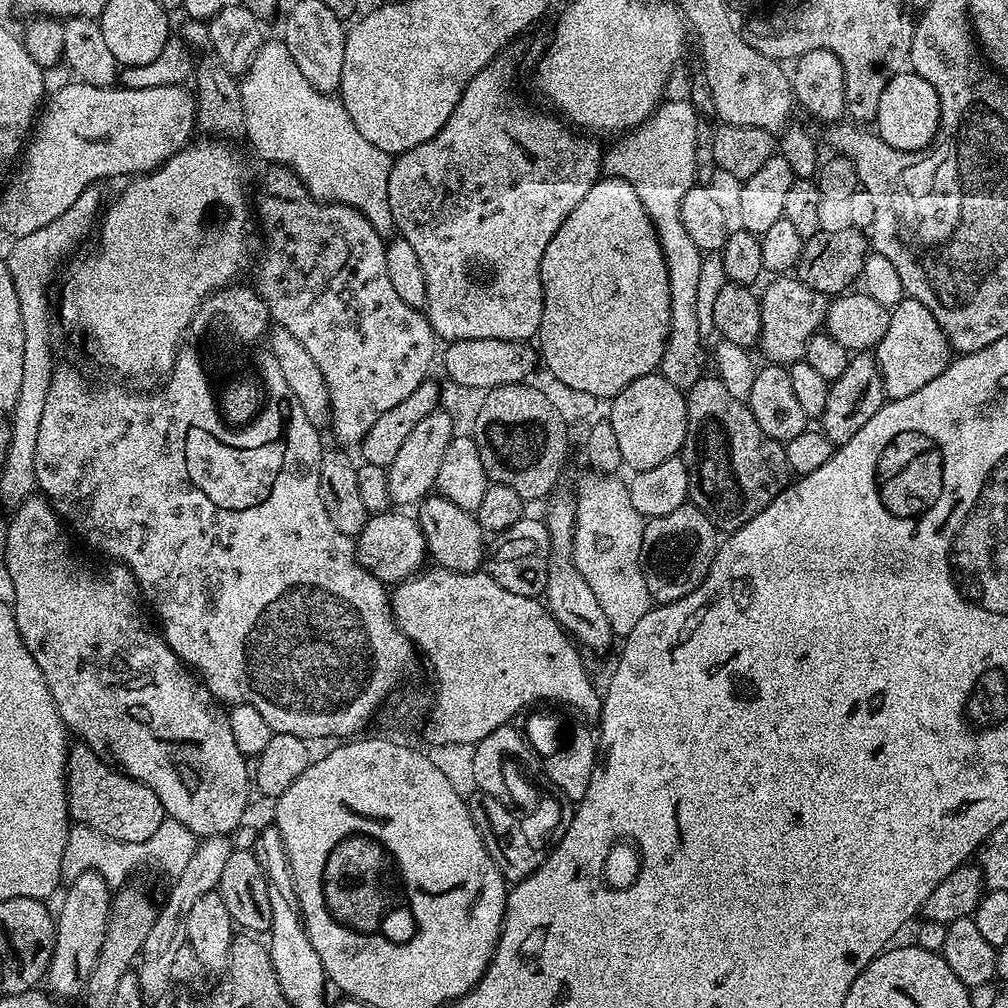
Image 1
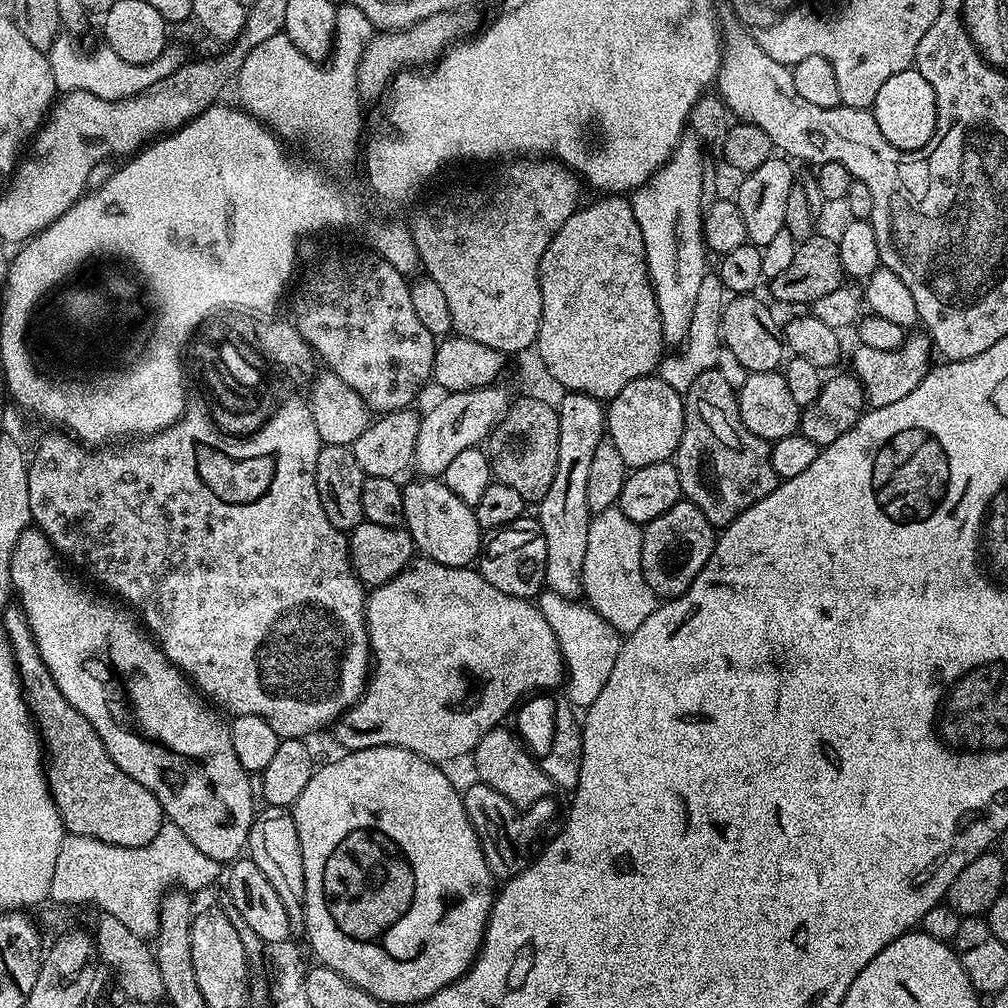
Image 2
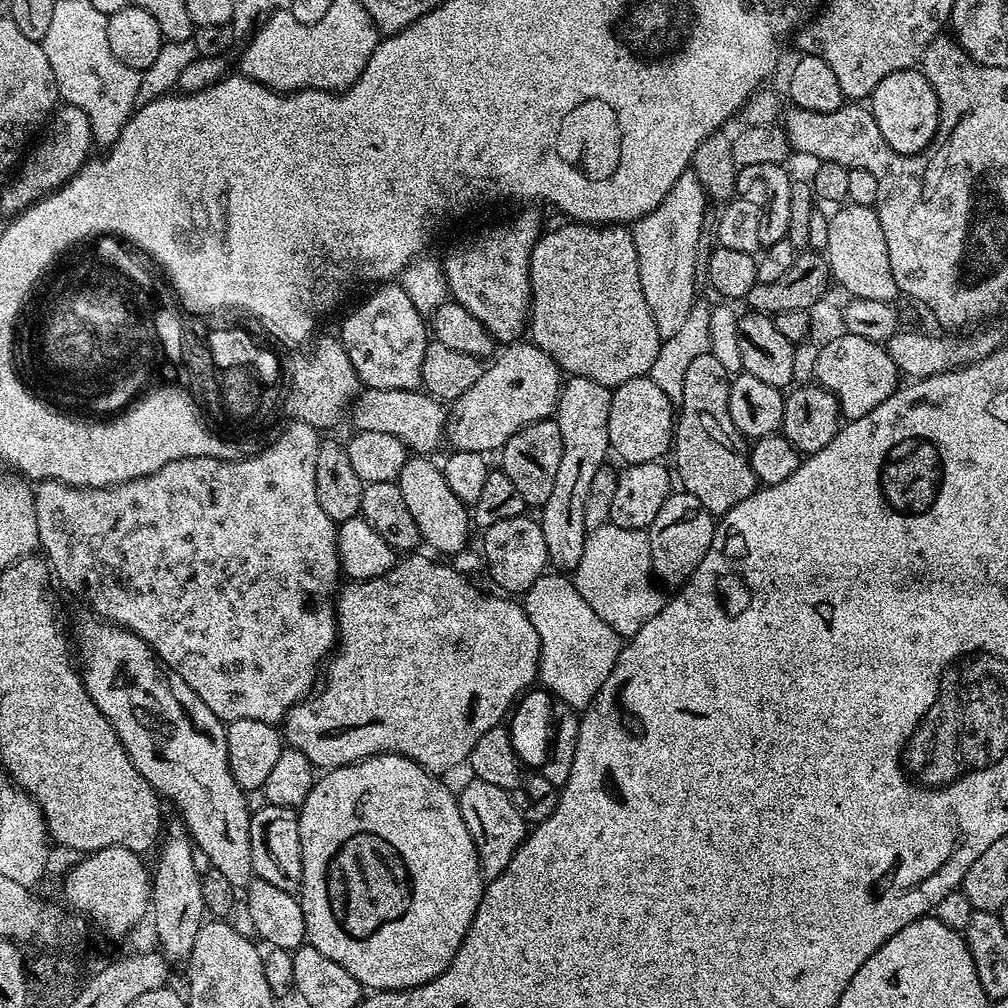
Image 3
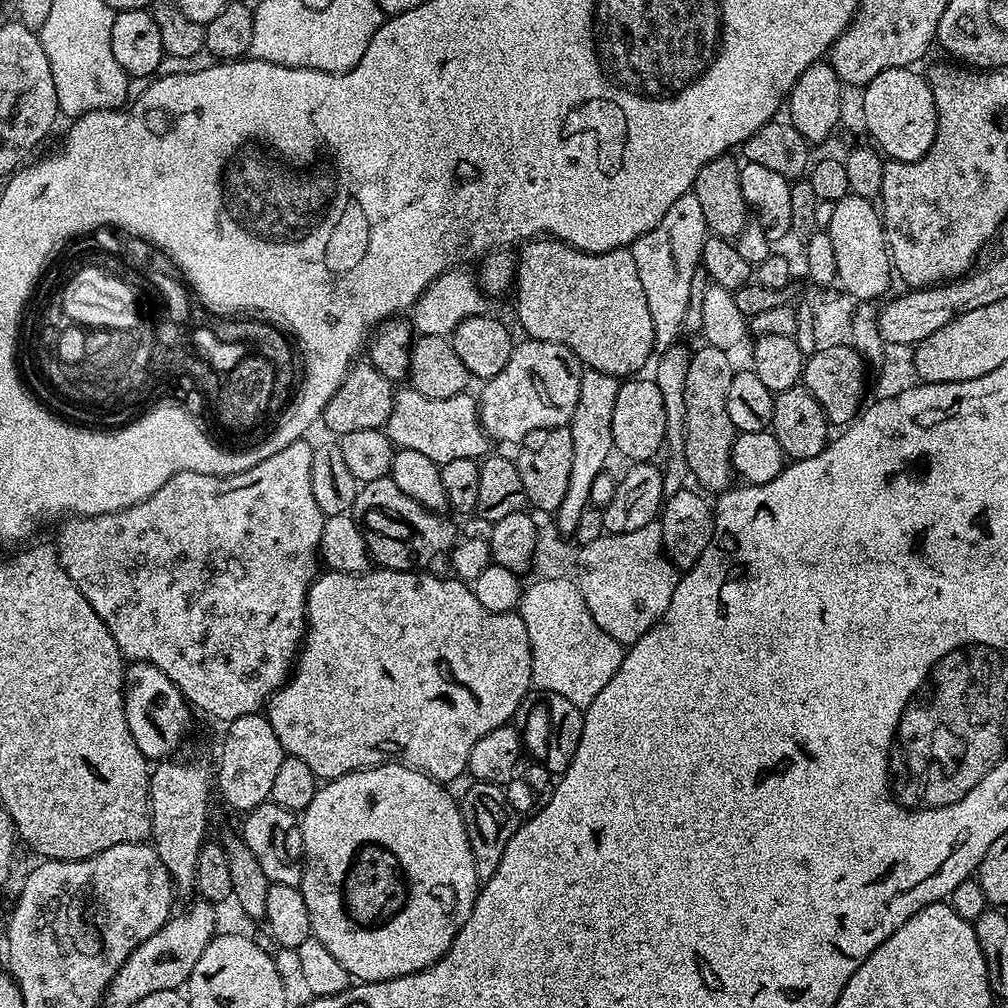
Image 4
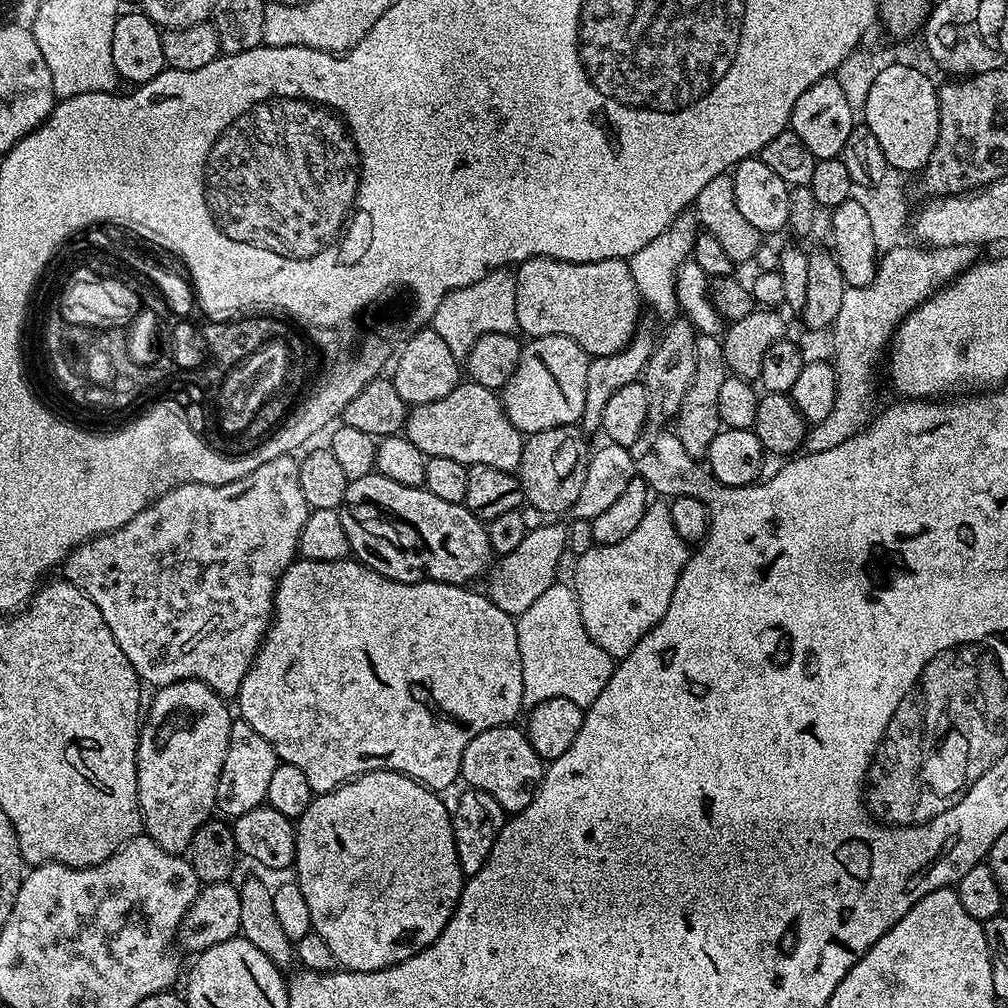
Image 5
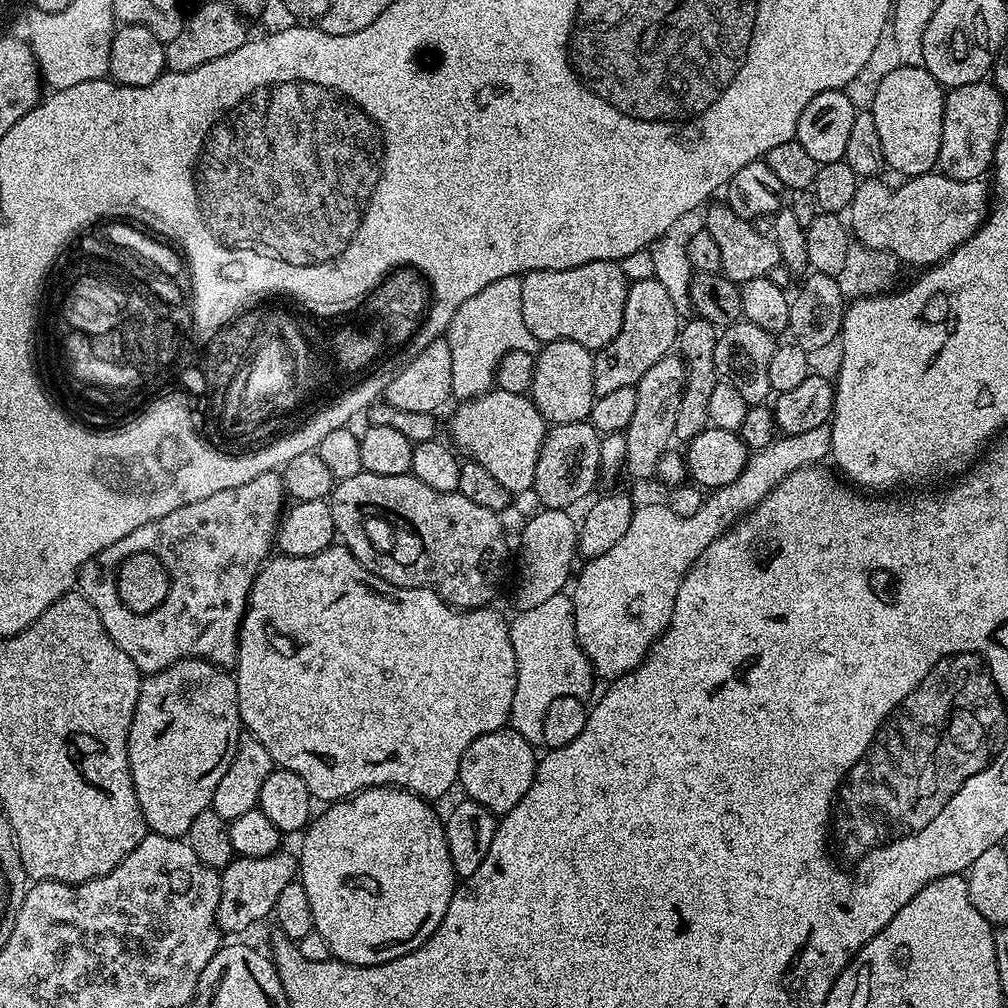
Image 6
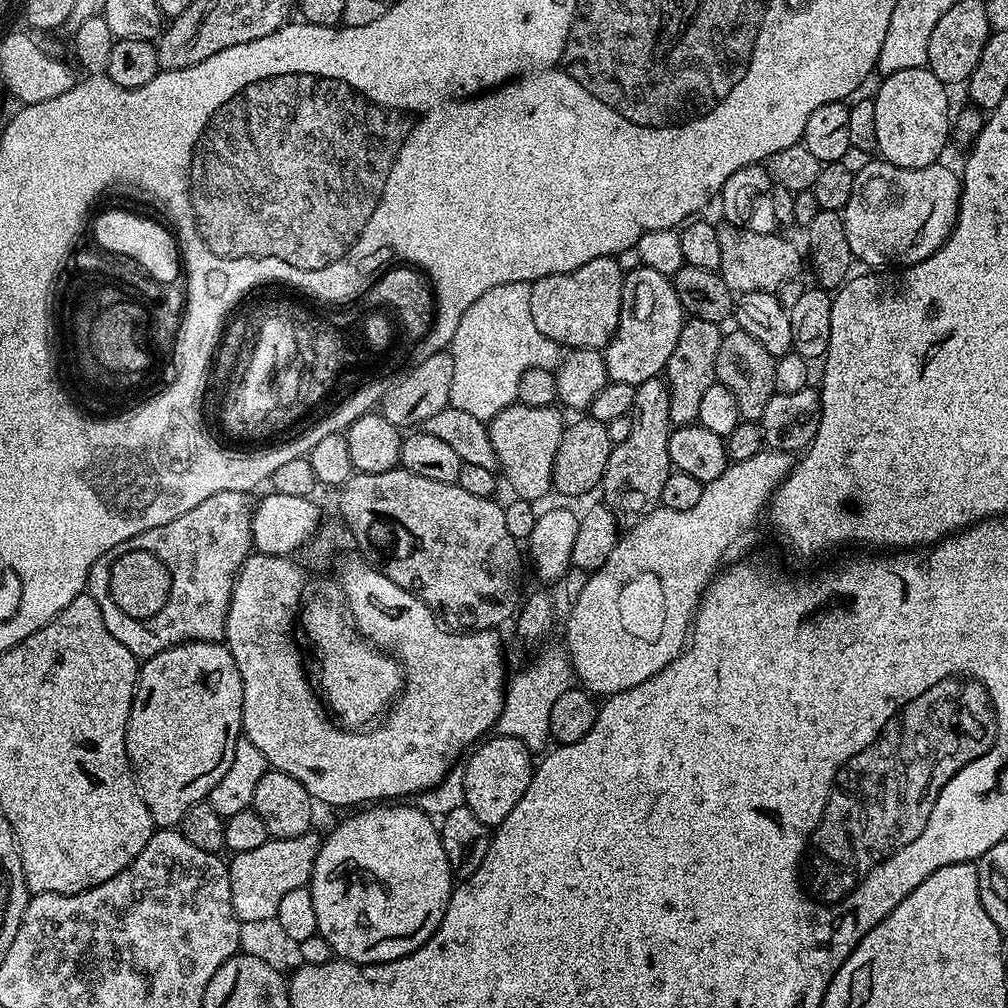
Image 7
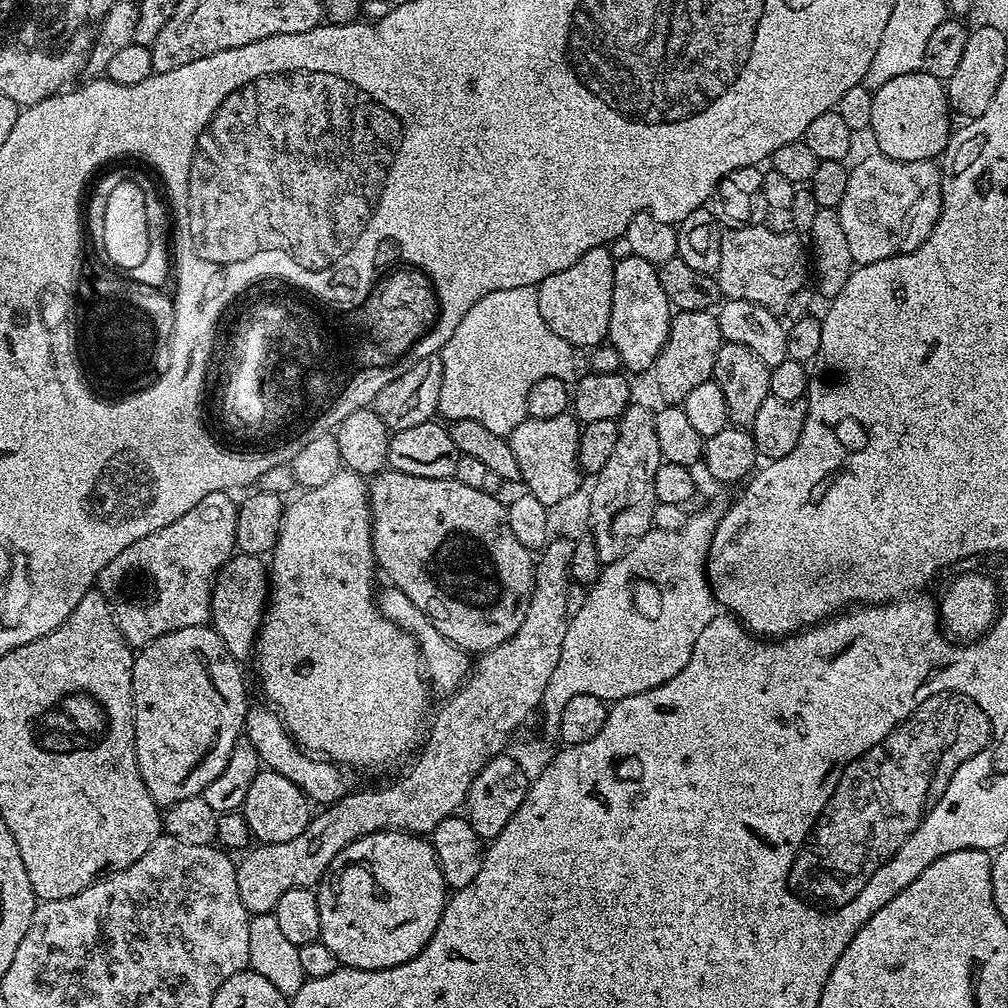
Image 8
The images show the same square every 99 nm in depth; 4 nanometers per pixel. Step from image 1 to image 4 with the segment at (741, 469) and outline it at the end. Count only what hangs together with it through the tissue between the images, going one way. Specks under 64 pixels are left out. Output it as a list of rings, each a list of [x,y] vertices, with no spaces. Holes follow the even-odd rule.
[[[707,346],[688,356],[684,388],[685,458],[691,479],[697,480],[705,493],[726,492],[734,480],[732,442],[738,433],[726,414],[726,394],[734,371],[732,358],[727,352]]]

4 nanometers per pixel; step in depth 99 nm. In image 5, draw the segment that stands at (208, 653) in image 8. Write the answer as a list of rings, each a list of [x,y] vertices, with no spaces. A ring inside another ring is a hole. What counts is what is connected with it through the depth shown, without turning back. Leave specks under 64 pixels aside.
[[[179,680],[170,686],[162,686],[151,693],[152,701],[147,701],[146,711],[142,716],[140,725],[140,745],[136,747],[136,773],[138,774],[138,802],[140,803],[140,819],[143,831],[162,850],[177,854],[187,853],[190,842],[198,830],[213,815],[216,808],[216,791],[218,790],[218,778],[222,774],[222,762],[226,762],[226,746],[230,746],[230,730],[232,729],[233,713],[228,713],[225,697],[219,696],[212,688],[208,688],[197,680]]]

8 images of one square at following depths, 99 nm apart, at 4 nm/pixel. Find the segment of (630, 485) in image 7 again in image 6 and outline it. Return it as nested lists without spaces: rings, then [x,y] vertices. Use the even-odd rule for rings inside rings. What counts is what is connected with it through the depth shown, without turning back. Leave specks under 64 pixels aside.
[[[669,354],[662,362],[654,362],[646,374],[636,383],[638,403],[634,406],[634,418],[630,418],[628,431],[623,433],[624,464],[636,480],[655,477],[656,467],[664,453],[669,451],[676,434],[678,406],[682,406],[682,394],[688,377],[688,365],[679,355]]]

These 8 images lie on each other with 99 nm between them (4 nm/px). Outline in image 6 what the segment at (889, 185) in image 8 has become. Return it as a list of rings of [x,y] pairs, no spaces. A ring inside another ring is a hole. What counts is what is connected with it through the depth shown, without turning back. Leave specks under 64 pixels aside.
[[[933,170],[921,172],[905,180],[908,181],[898,185],[893,192],[880,178],[864,178],[857,183],[850,209],[850,217],[852,216],[850,232],[865,248],[896,254],[904,266],[908,264],[931,266],[950,256],[954,249],[965,244],[979,230],[980,225],[985,223],[990,211],[990,188],[989,185],[988,188],[984,185],[983,179],[955,180],[939,170]]]

